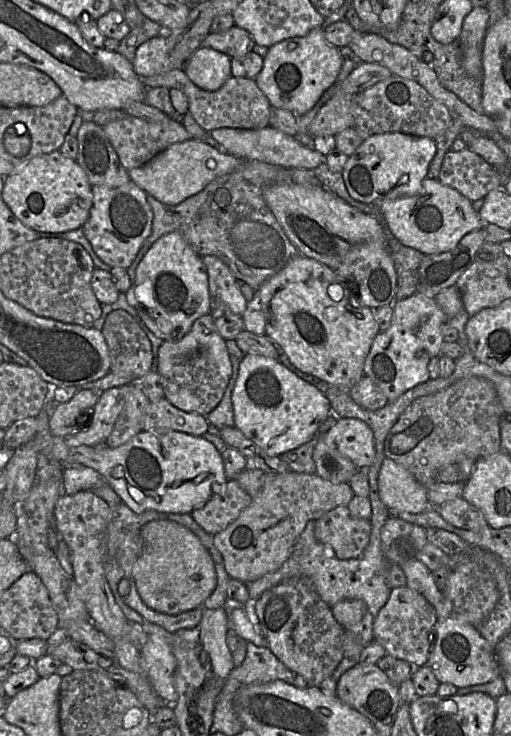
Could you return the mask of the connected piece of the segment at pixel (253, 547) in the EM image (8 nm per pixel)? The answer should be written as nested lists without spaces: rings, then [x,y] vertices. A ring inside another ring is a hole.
[[[295,471],[268,473],[264,485],[252,498],[250,505],[225,530],[213,535],[214,545],[223,557],[227,573],[231,578],[247,584],[278,570],[293,552],[309,521],[315,521],[336,507],[347,506],[353,496],[353,490],[347,482],[333,483],[317,474]]]

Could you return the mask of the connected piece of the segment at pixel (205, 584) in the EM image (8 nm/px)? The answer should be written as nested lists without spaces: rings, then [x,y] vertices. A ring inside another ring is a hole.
[[[153,520],[141,527],[142,551],[131,578],[142,601],[155,611],[177,615],[200,606],[215,590],[217,573],[211,554],[186,526]]]

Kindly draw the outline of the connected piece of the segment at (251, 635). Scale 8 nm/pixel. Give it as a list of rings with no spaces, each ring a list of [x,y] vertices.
[[[252,604],[232,609],[228,621],[229,628],[234,630],[240,639],[252,642],[258,647],[268,646]]]

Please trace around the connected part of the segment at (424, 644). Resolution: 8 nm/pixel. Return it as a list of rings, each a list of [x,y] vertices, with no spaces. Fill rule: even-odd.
[[[408,586],[393,588],[374,620],[374,640],[385,648],[386,654],[419,668],[426,665],[429,651],[435,642],[434,625],[437,620],[434,607],[422,594]]]

